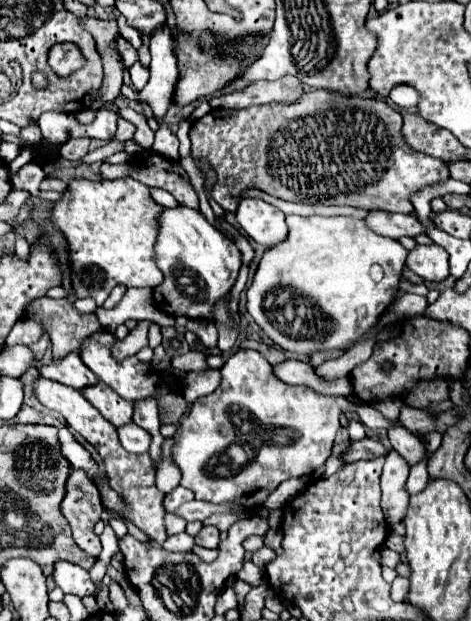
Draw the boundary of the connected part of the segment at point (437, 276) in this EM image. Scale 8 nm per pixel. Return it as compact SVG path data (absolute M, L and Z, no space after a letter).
M436 243L416 245L406 257L406 267L428 281L442 281L450 275L448 273L448 253L444 247Z

